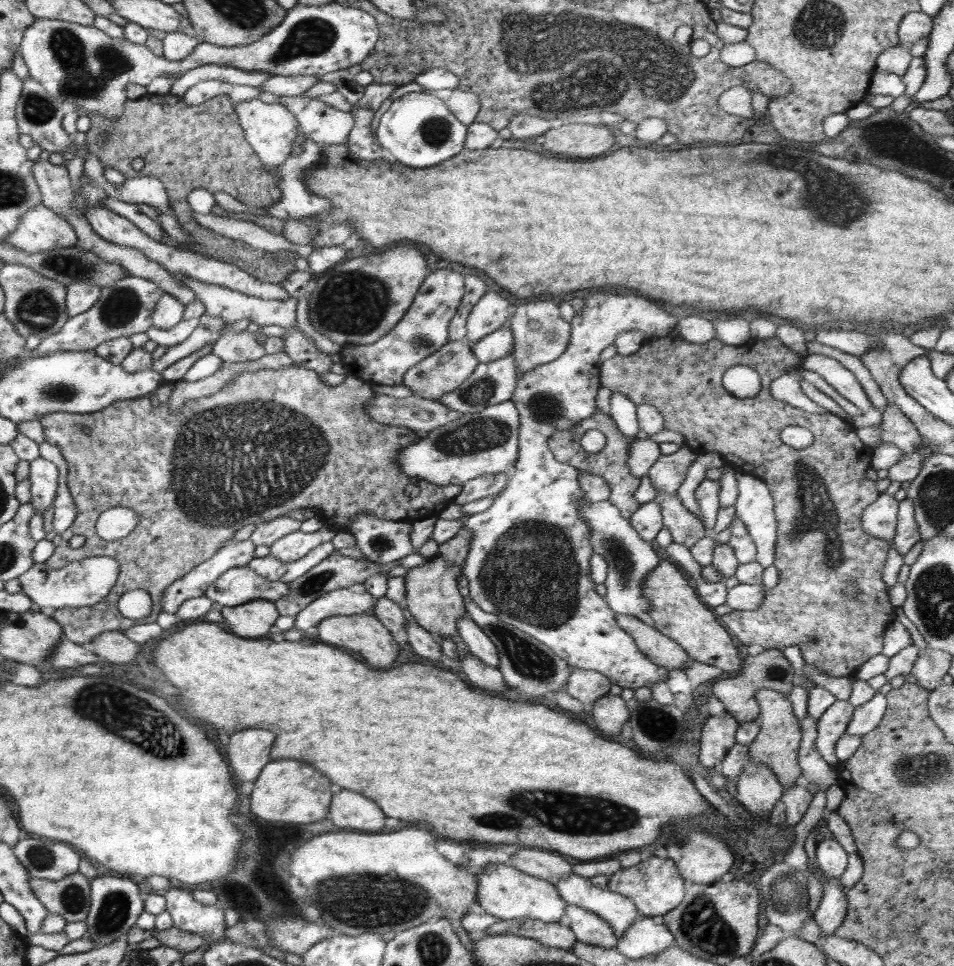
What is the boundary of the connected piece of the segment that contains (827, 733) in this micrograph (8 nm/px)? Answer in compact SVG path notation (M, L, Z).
M836 699L817 721L815 746L818 754L828 765L838 766L840 764L836 758L837 740L846 732L854 711L854 706L848 700Z

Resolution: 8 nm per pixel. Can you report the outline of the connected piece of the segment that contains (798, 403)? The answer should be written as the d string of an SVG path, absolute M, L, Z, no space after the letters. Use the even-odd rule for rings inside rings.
M796 370L794 375L782 373L780 378L776 378L772 382L770 386L771 395L776 400L782 400L804 412L811 412L812 415L827 415L828 409L818 406L816 401L808 398L808 395L802 390L800 380L804 380L804 377L800 375L800 370Z

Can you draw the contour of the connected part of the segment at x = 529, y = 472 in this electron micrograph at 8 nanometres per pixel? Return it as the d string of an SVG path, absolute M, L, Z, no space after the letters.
M596 292L584 300L582 311L575 313L570 322L571 337L564 354L532 372L518 374L518 384L511 398L520 419L518 458L506 488L494 496L490 508L465 517L461 526L472 534L463 575L469 582L469 597L484 612L498 616L502 623L519 628L544 643L569 666L600 672L611 683L634 691L642 686L651 689L656 682L666 681L668 670L654 664L640 652L634 639L618 626L615 612L594 590L596 584L589 573L589 560L594 554L591 530L586 521L580 519L579 506L586 500L579 485L580 470L556 460L547 442L553 432L571 428L595 413L596 394L600 387L598 356L604 348L613 344L621 332L639 330L646 338L666 336L677 322L676 316L671 316L640 296Z

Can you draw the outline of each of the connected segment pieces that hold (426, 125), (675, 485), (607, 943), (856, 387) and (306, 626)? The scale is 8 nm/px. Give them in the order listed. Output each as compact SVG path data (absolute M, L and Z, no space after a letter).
M410 92L394 99L388 110L380 118L375 136L379 145L388 151L390 159L412 168L426 168L436 166L436 164L456 156L465 148L467 125L460 122L450 112L450 109L441 98L426 92Z
M684 444L676 453L668 455L661 454L658 460L653 462L647 474L657 492L656 498L653 501L661 508L663 526L666 526L671 532L674 542L688 548L692 548L701 538L705 537L705 524L700 518L689 512L677 495L688 469L696 460L696 457L697 454L694 454L694 451L688 445Z
M567 904L565 915L570 920L570 930L576 940L595 947L610 948L617 945L613 928L593 912L585 911L575 904Z
M812 353L805 354L803 365L806 370L820 374L836 392L862 411L861 416L853 417L852 425L856 429L881 424L882 413L872 406L869 396L857 382L855 375L841 362L825 354Z
M362 583L353 584L324 593L313 600L295 616L295 626L298 630L312 630L325 618L331 616L352 616L368 613L373 610L377 598L370 594Z

